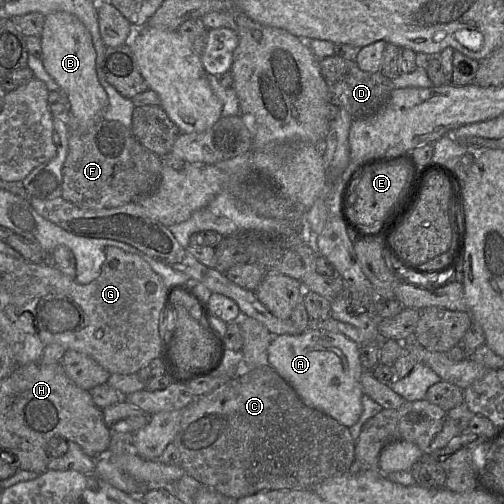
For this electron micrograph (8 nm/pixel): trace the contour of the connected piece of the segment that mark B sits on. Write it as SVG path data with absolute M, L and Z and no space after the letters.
M54 12L45 16L40 39L43 66L67 101L66 121L69 131L87 132L102 119L102 113L109 103L107 93L97 77L96 51L90 32L76 16L67 12Z

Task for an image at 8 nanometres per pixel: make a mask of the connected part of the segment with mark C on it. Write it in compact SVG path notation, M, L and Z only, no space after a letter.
M269 365L254 368L252 370L243 370L236 377L227 380L211 393L196 397L188 407L182 409L180 429L173 442L178 447L180 453L179 465L187 475L197 480L201 485L209 487L234 500L262 491L314 489L325 480L349 472L355 460L355 441L352 439L349 428L330 416L306 406L293 387Z

